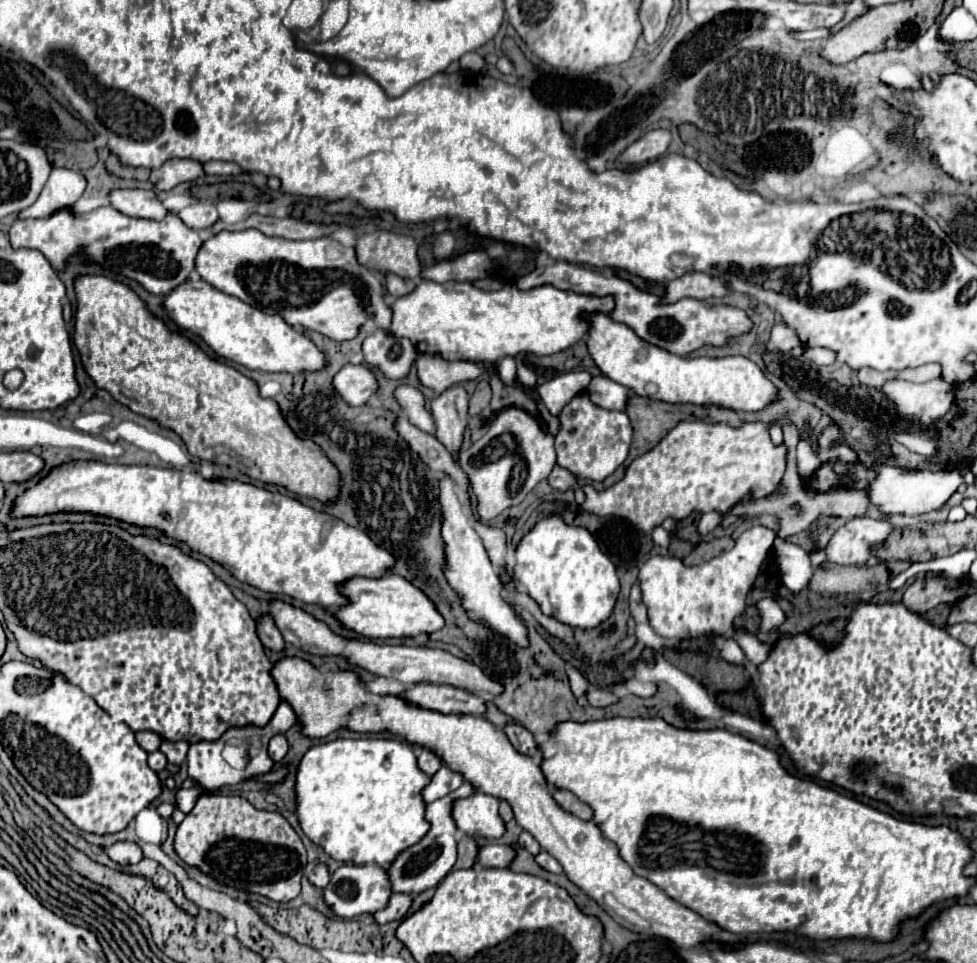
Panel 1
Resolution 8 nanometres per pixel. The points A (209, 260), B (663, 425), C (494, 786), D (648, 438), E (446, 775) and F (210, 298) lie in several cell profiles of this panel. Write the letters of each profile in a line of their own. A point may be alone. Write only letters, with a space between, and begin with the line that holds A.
A
B D
C
E
F

